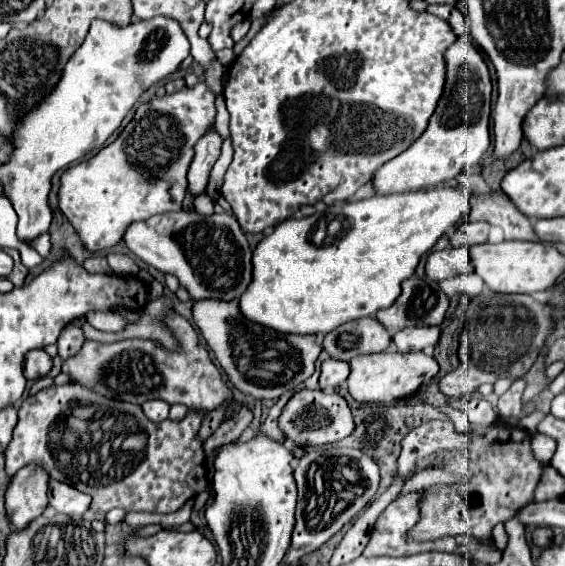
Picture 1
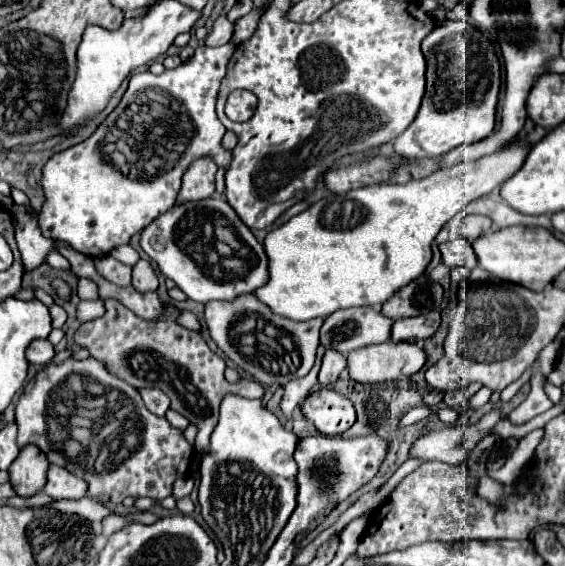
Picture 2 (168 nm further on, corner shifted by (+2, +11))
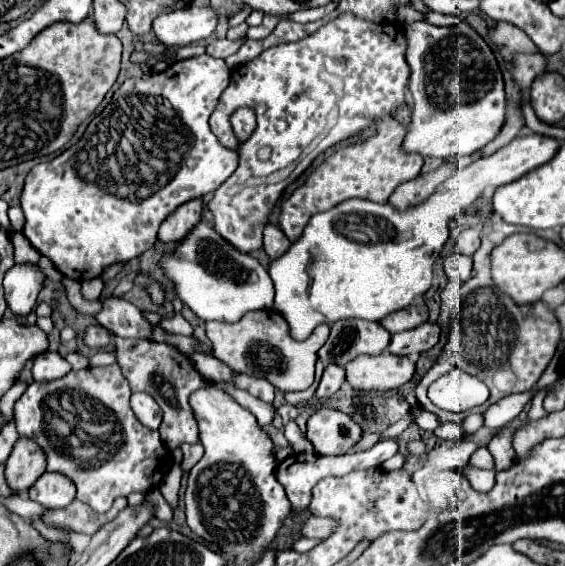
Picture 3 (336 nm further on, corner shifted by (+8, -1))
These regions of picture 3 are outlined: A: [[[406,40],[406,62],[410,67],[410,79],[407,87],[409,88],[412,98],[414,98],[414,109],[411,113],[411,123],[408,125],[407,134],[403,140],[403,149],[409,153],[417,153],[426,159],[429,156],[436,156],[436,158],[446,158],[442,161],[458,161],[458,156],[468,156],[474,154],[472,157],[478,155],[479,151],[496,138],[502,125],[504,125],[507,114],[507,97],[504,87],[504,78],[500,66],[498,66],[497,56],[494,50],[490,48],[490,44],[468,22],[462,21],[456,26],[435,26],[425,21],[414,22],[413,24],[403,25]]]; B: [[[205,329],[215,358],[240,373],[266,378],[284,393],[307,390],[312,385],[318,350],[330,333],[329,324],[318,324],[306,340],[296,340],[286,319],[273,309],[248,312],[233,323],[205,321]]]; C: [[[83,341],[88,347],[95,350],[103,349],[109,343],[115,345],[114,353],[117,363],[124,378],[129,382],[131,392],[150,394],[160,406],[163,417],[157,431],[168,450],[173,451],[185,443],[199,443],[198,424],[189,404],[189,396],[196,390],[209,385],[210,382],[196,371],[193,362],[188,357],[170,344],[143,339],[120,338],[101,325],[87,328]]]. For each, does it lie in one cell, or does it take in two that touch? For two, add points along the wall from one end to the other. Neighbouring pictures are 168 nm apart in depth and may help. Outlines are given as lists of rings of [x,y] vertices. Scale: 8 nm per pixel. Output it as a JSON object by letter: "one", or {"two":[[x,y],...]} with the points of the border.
{"A":"one","B":"one","C":"one"}

